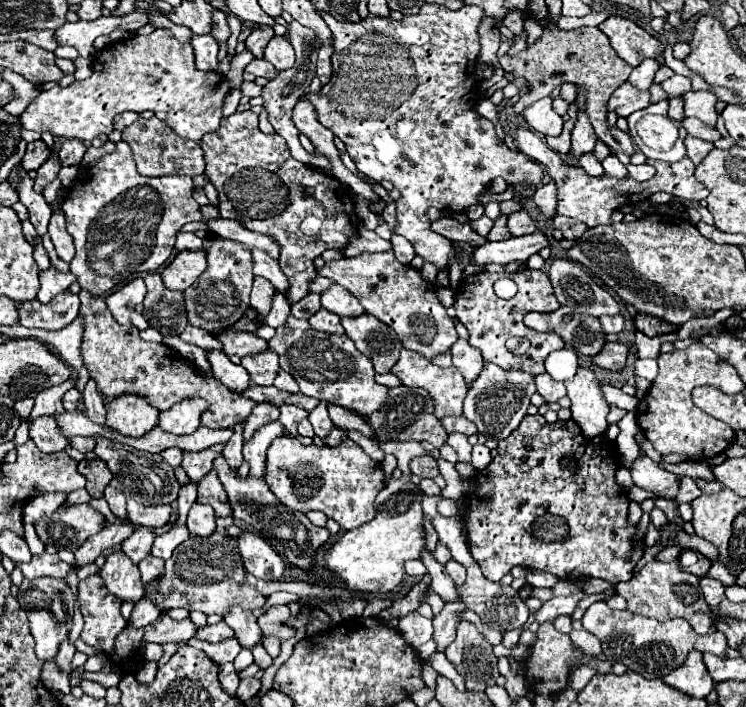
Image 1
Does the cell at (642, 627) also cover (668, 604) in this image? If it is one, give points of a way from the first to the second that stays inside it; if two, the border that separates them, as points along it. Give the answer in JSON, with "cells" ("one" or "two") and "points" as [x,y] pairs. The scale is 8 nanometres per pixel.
{"cells":"two","points":[[627,609],[629,612],[633,612],[633,614],[652,618],[657,620],[657,622],[666,622],[677,618],[685,619],[696,633]]}

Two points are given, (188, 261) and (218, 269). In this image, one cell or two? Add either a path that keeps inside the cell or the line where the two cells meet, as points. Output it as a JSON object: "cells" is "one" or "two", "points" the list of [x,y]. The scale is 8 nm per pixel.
{"cells":"two","points":[[183,292],[190,288],[208,268],[207,248]]}

